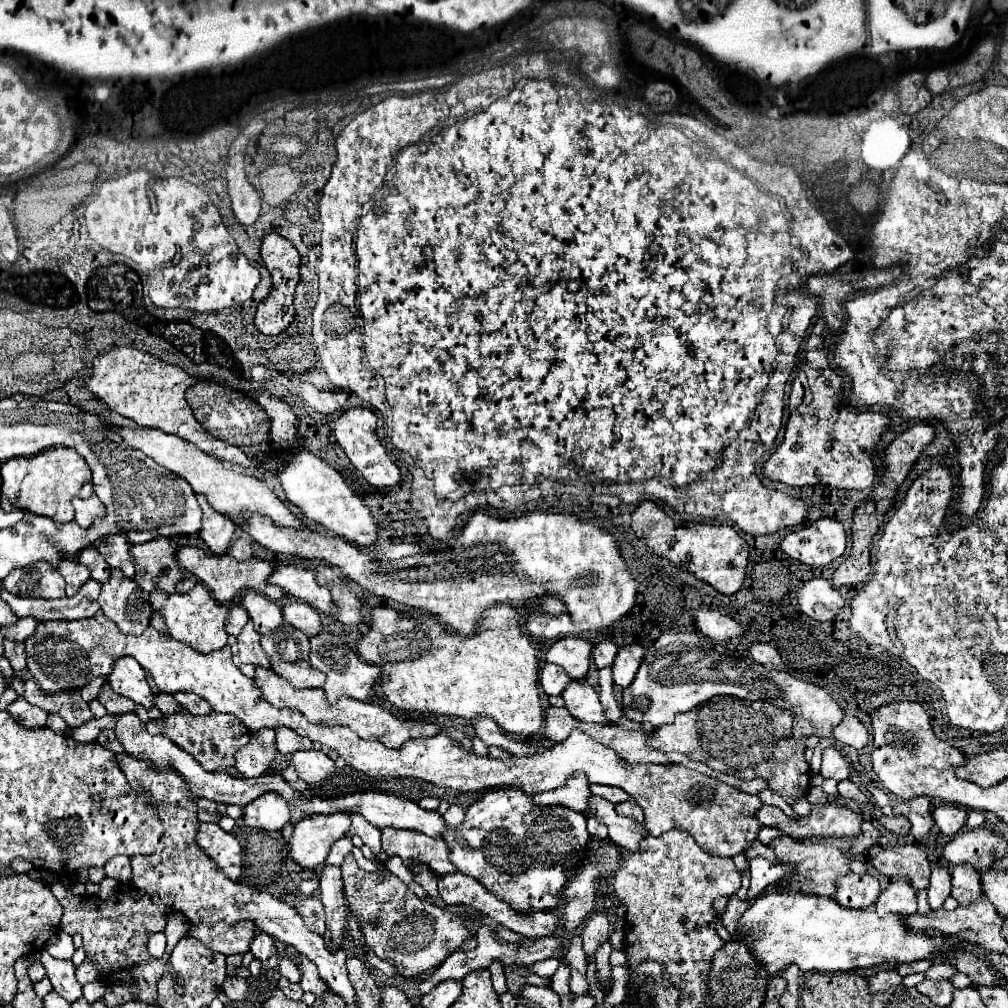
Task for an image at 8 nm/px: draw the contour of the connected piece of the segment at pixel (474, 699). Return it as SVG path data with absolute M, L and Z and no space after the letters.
M506 604L495 605L483 613L480 629L478 626L473 636L461 638L461 634L447 632L439 622L435 622L433 614L383 606L371 612L371 632L359 640L357 648L363 660L381 666L381 686L387 694L387 700L397 708L407 712L431 712L461 718L489 716L507 734L533 736L543 730L545 716L539 696L539 662L531 640L521 630L523 618L527 618L527 612L523 608Z

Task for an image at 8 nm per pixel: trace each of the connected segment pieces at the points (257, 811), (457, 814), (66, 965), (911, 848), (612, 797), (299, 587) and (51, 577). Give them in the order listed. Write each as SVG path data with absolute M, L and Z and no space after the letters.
M273 792L261 794L245 806L245 824L259 830L281 830L289 822L289 804Z
M451 804L451 806L449 806L449 810L443 814L443 818L447 820L447 824L449 824L449 826L455 826L455 824L461 824L463 814L465 814L465 808L463 808L463 806Z
M41 952L39 960L45 966L55 992L59 992L67 1002L75 1002L77 998L81 998L81 986L75 980L75 966L71 960L53 958L47 952Z
M915 844L907 846L891 846L869 858L869 864L885 876L901 876L907 878L915 890L929 886L931 864L923 848Z
M591 784L591 790L593 794L609 800L611 804L617 804L617 802L625 802L629 800L629 794L625 794L625 790L617 790L613 786L601 786L601 784Z
M279 564L269 582L281 586L289 596L311 604L315 610L327 616L333 616L337 610L337 604L331 600L329 590L315 582L315 574L311 570L299 570L295 566Z
M35 562L33 566L25 566L25 570L17 568L7 574L1 582L5 590L17 596L31 598L63 598L65 596L65 580L59 570L53 570L49 562Z

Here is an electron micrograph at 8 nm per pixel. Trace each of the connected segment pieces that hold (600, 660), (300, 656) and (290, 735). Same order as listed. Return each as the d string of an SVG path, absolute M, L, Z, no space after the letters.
M603 640L603 642L599 642L599 644L595 646L595 650L593 650L593 660L595 660L597 668L605 668L605 666L609 666L609 664L613 662L615 654L617 654L617 646L615 646L611 640Z
M283 624L275 632L261 636L261 646L271 660L273 672L285 678L295 688L323 688L325 674L309 664L309 638Z
M279 726L277 730L277 746L279 746L279 752L281 754L293 754L297 750L309 750L311 748L311 740L309 738L303 738L301 734L289 730L287 726Z

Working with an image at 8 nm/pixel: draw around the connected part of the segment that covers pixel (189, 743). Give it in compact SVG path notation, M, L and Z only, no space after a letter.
M214 711L207 716L193 716L189 712L179 712L161 720L149 720L147 730L149 734L165 734L169 740L177 742L177 746L181 746L183 750L189 750L189 754L193 754L193 758L197 758L197 762L209 772L217 772L233 766L237 750L248 744L240 743L240 738L249 733L239 719Z

